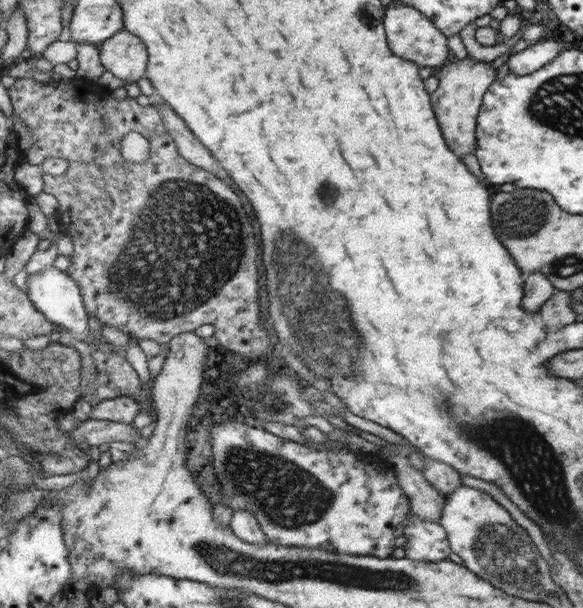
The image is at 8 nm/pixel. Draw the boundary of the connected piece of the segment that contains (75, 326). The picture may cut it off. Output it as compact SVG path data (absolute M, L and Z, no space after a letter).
M50 266L38 273L28 275L26 279L30 299L45 316L56 325L65 327L67 331L78 338L86 336L89 332L89 310L82 291L74 278L60 268Z

